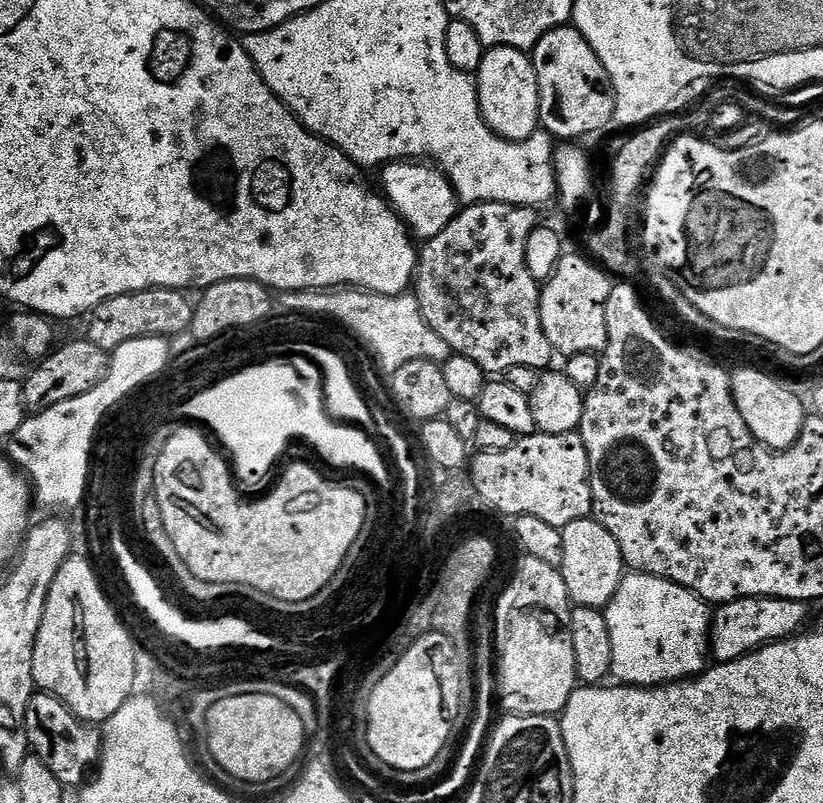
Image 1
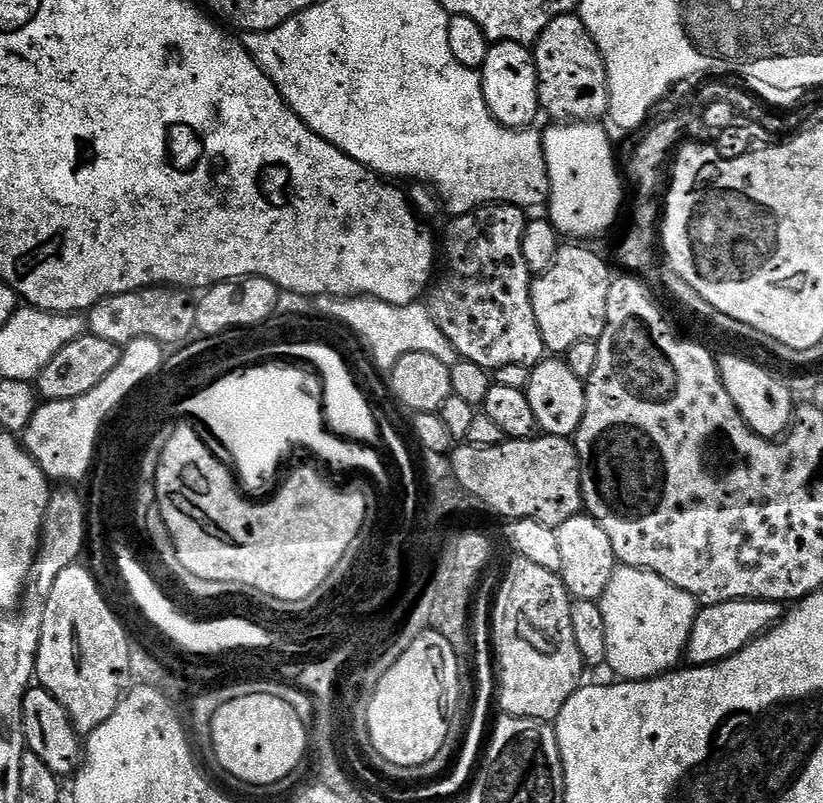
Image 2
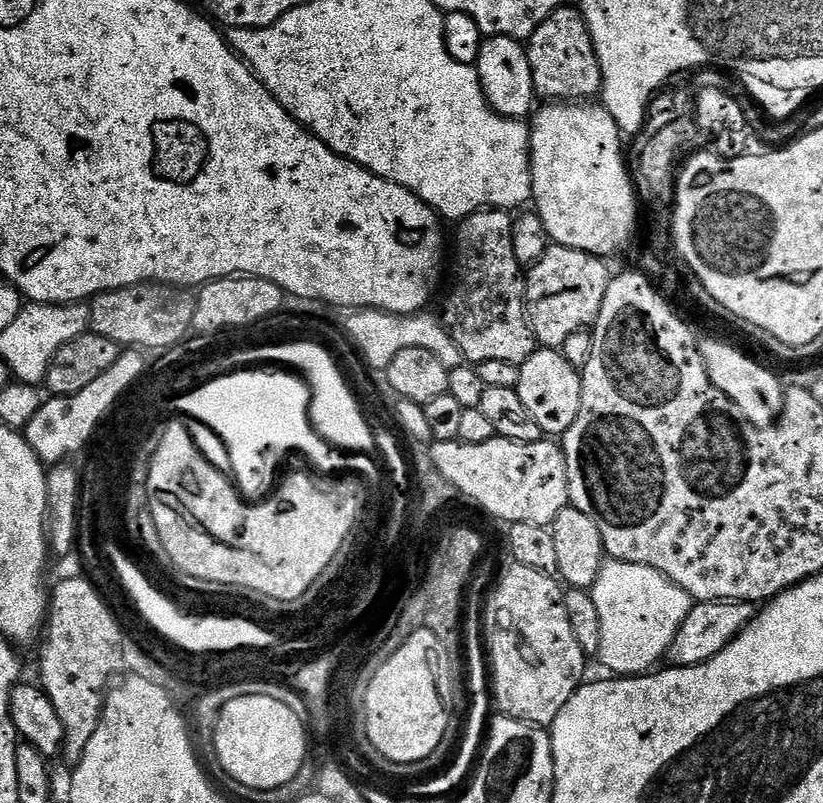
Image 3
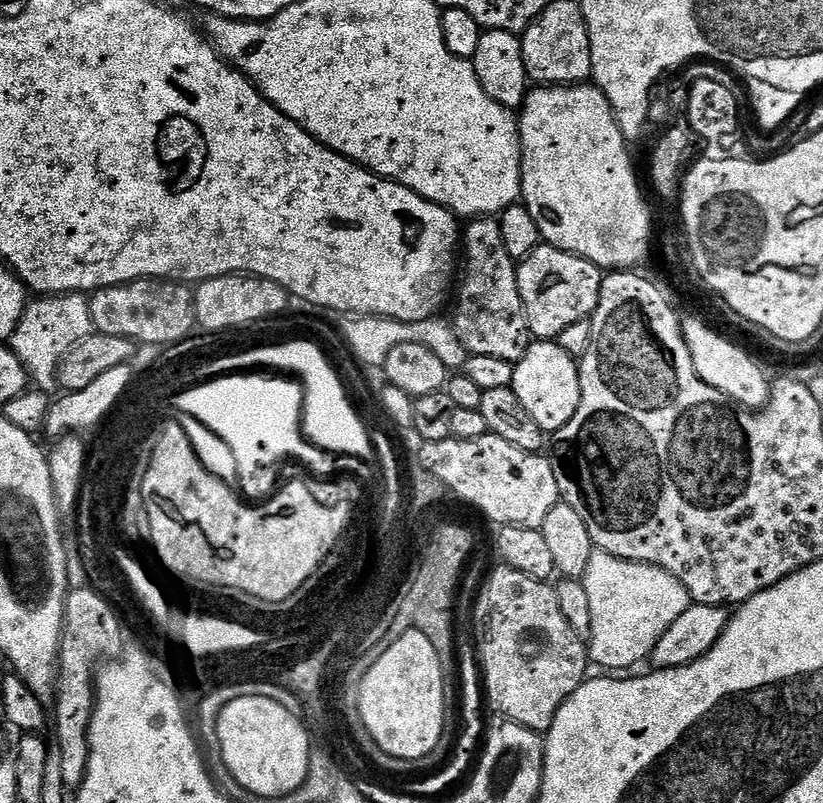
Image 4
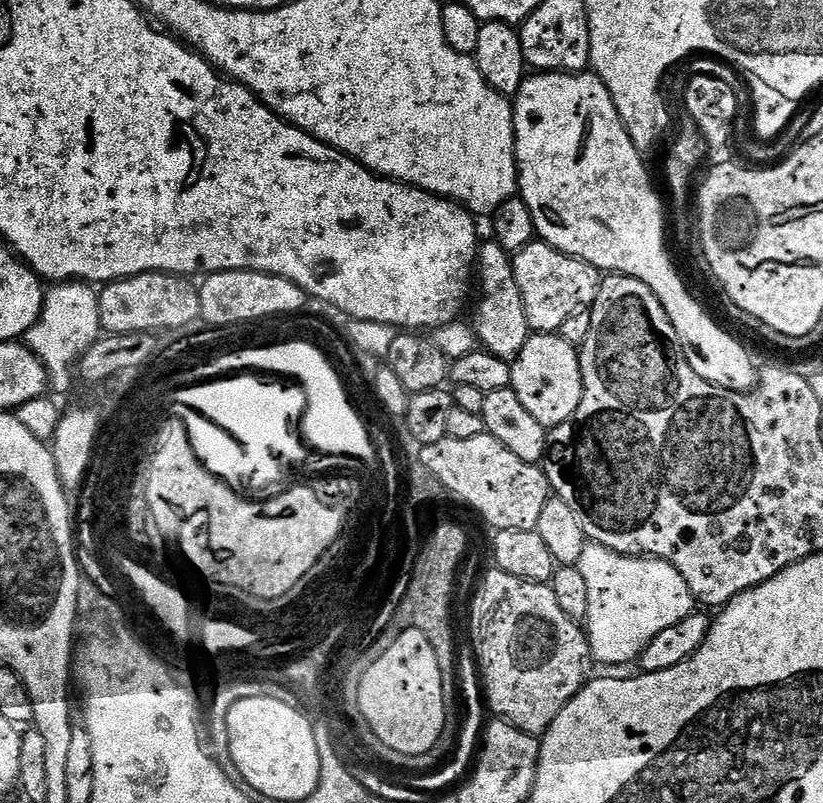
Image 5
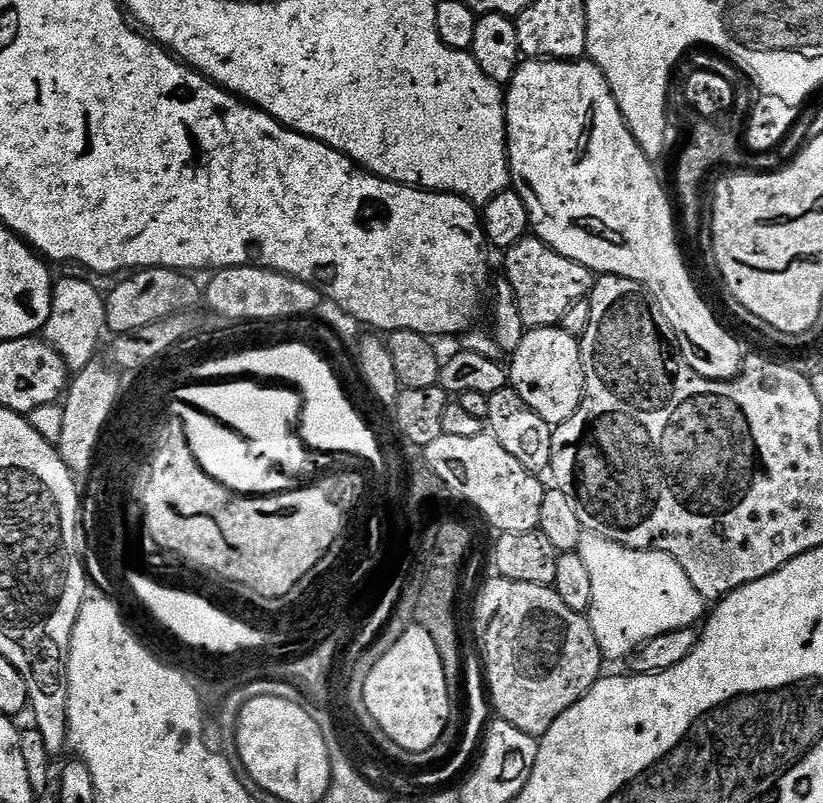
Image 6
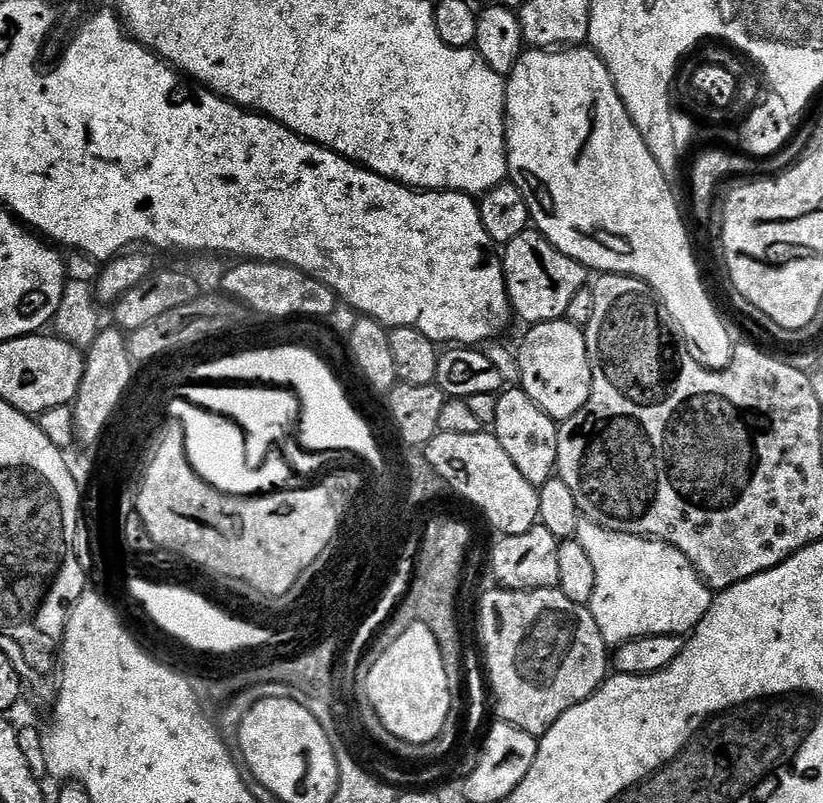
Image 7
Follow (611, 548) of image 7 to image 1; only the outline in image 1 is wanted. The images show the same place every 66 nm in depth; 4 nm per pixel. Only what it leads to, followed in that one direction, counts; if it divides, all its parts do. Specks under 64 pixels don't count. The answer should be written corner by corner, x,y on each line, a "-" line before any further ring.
629,571
622,578
618,586
618,594
608,603
608,607
603,609
606,618
606,626
610,626
610,643
614,646
614,662
612,663
612,676
615,677
621,685
631,686
633,688
657,688
659,684
675,684
678,680
687,680
693,676
700,675
710,664
710,637
712,635
713,609
708,601
696,596
690,590
678,586
669,580
663,580
657,576
651,576
645,572

